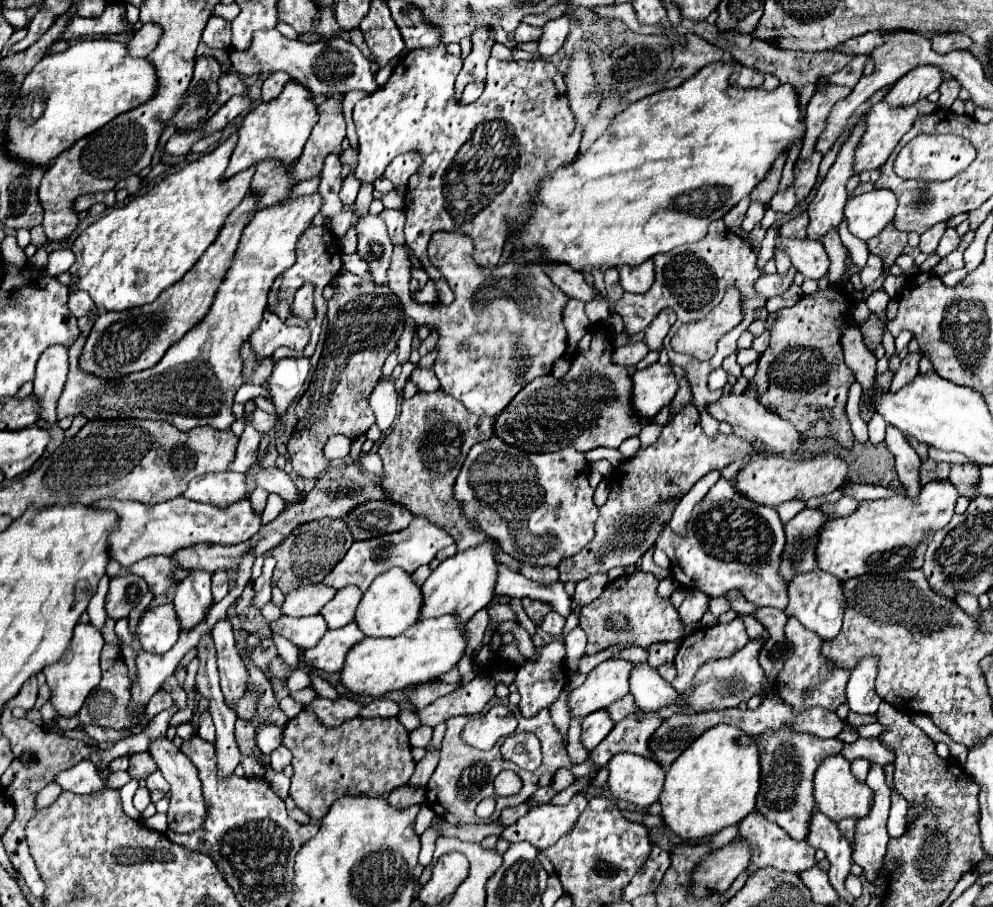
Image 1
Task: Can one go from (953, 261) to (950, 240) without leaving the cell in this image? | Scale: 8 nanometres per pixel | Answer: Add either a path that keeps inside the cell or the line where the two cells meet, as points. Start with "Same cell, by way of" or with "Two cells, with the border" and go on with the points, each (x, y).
Two cells, with the border (942, 259), (946, 258), (958, 247), (958, 244), (960, 244), (961, 237)

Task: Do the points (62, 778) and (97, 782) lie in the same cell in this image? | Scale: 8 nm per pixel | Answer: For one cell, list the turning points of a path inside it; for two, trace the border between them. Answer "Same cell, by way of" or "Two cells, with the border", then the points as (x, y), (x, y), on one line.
Same cell, by way of (78, 772)

